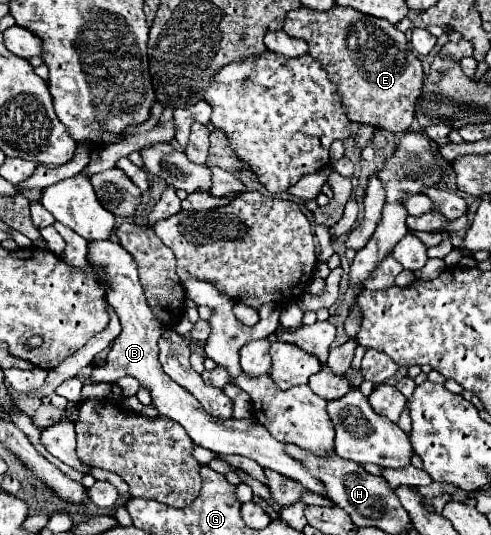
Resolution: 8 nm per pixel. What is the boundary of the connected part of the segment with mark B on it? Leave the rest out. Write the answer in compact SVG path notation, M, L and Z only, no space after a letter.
M111 240L89 242L87 258L89 258L89 262L105 268L105 276L111 284L107 300L113 306L113 310L115 310L121 326L123 326L123 332L113 342L113 348L107 354L105 366L95 366L93 368L93 378L97 382L117 382L123 376L133 376L139 382L141 388L147 388L151 392L153 406L159 410L159 414L175 420L177 424L181 424L185 428L185 432L189 434L189 438L193 438L193 442L197 446L203 446L207 450L219 452L219 454L239 454L239 456L251 458L261 468L275 470L285 478L301 482L301 486L305 486L309 492L319 494L323 498L329 498L327 490L325 490L325 484L319 482L319 478L313 478L301 466L301 462L295 462L295 458L291 458L285 452L285 446L281 442L277 442L257 420L251 420L251 418L235 420L235 418L231 418L231 420L223 422L223 420L211 418L205 410L201 410L201 404L189 392L185 392L185 388L177 386L177 382L173 382L161 370L157 342L159 342L161 334L165 332L165 326L161 326L161 320L157 320L157 316L151 314L149 304L145 300L145 294L143 294L143 288L141 288L139 278L137 278L137 264L121 244L115 244Z

